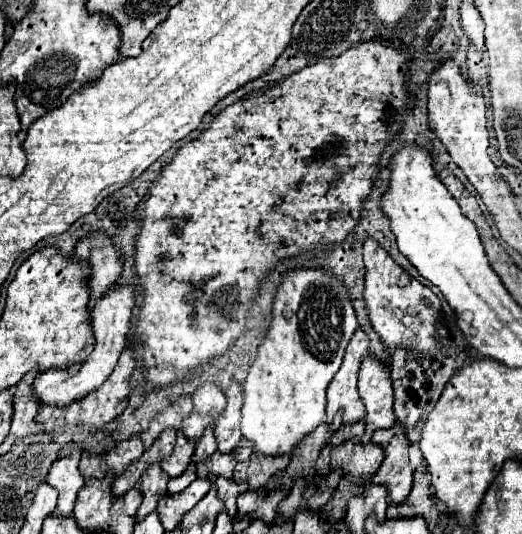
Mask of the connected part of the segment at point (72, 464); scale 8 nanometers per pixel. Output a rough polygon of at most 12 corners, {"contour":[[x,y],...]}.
{"contour":[[80,450],[54,460],[46,482],[58,490],[58,516],[72,514],[84,486],[78,472]]}

